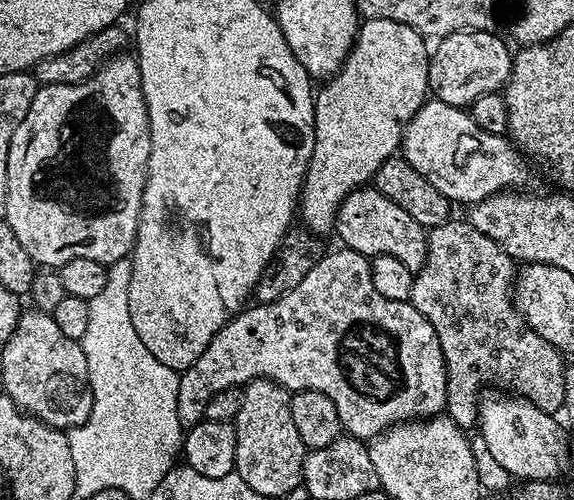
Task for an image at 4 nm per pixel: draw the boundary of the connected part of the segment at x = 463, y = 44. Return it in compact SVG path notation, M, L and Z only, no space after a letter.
M460 30L440 39L429 56L429 88L443 104L468 108L479 96L496 94L509 81L513 54L493 30Z

